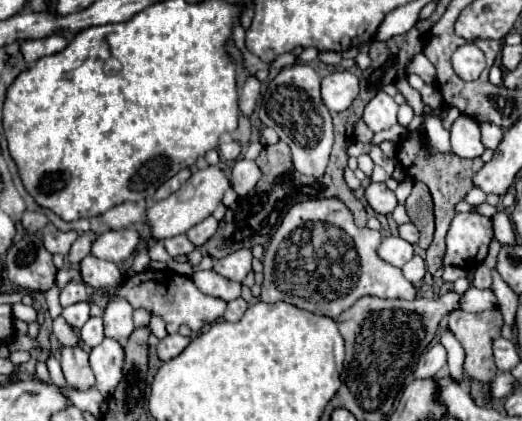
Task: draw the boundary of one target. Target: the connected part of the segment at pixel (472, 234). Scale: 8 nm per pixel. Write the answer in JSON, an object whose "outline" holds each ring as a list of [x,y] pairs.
{"outline":[[[455,213],[447,233],[443,265],[455,265],[461,269],[477,267],[487,257],[491,239],[491,219],[479,213]]]}

